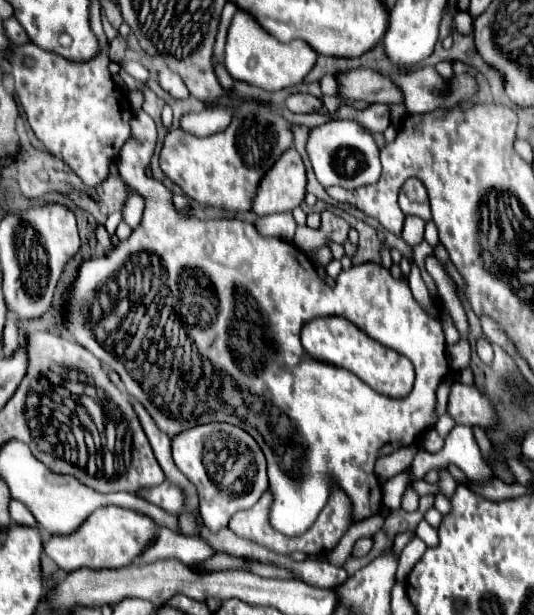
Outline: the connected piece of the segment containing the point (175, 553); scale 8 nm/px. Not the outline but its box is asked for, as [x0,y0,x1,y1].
[135,528,213,566]

